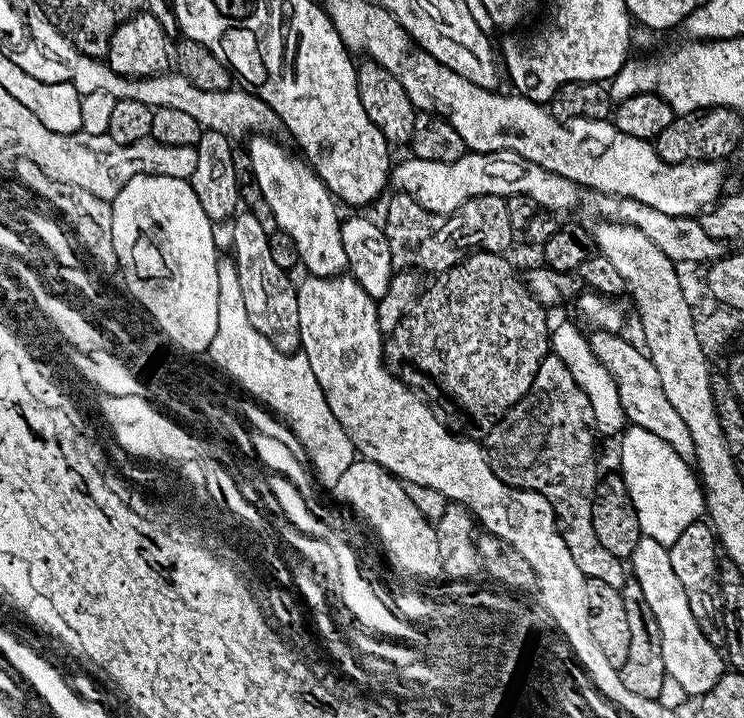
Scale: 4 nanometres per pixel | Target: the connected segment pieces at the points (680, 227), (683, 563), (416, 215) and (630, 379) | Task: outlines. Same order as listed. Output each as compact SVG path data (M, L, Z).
M597 195L596 208L601 217L607 218L617 224L629 224L644 234L656 246L662 250L673 262L685 260L688 264L700 264L719 260L725 255L726 248L721 241L712 240L709 234L700 225L699 219L690 216L671 216L662 214L662 210L654 210L652 206L646 206L642 202L634 202L634 198L622 198L621 196Z
M703 519L695 520L668 548L670 563L674 566L674 574L678 582L682 582L682 590L686 590L686 599L690 601L690 610L702 626L702 634L710 638L710 642L717 646L723 645L728 639L724 625L724 599L720 593L721 561L716 561L718 556L718 541L716 533L712 530L711 523Z
M402 191L395 193L396 197L388 204L388 213L382 219L382 227L390 242L390 258L392 267L396 270L419 270L421 273L439 274L452 268L459 260L473 252L507 253L512 244L514 229L510 222L508 201L502 196L479 196L470 198L457 212L449 212L441 219L435 212L428 212L410 194Z
M593 329L588 337L595 357L610 370L610 374L615 380L625 419L631 425L648 430L672 445L683 460L693 461L696 450L690 430L686 427L686 422L682 420L678 410L674 409L666 397L662 378L659 377L658 370L655 369L647 353L638 344L637 346L632 344L619 333Z

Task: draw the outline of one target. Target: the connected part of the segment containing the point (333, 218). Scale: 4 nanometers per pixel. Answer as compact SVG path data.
M253 135L247 141L246 151L252 163L252 179L262 190L262 198L270 202L270 210L276 219L277 229L292 239L292 244L296 247L296 252L300 255L300 260L304 263L304 272L314 276L339 276L347 269L346 250L342 250L342 234L340 225L342 216L336 213L338 207L328 187L316 176L311 167L303 159L291 156L278 141L272 140L271 135Z

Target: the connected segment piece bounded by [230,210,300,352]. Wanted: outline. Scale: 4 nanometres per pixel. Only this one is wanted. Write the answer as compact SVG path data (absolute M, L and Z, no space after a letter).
M247 210L237 211L232 224L231 255L236 261L238 286L242 286L242 299L246 302L246 314L250 314L250 326L258 330L279 352L295 352L300 347L298 330L298 294L294 280L284 273L282 265L272 253L270 234L262 230L262 222Z

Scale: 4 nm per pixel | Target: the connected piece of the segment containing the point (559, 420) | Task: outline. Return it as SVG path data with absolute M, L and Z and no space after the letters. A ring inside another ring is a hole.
M555 354L544 357L544 361L534 369L538 376L535 388L530 394L526 393L516 405L510 409L501 420L496 421L487 429L488 437L482 440L482 447L488 457L488 465L498 474L503 484L512 488L529 488L532 492L542 494L550 502L556 512L556 523L560 533L564 535L566 546L570 546L570 554L574 562L578 562L578 570L588 578L598 578L609 586L623 588L626 579L626 564L610 550L598 542L598 534L594 534L592 521L592 495L596 492L596 440L594 431L596 419L590 406L590 398L574 382L570 370Z

